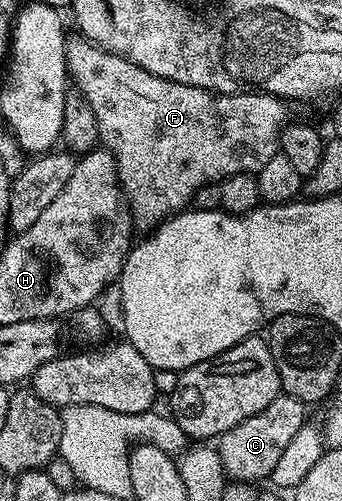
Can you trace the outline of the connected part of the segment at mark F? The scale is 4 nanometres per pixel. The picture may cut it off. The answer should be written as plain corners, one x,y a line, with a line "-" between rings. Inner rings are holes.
79,34
73,36
73,40
71,37
64,46
66,50
66,62
68,63
68,75
71,83
74,85
75,91
81,92
86,98
86,102
90,102
90,108
94,110
94,118
98,118
100,144
107,151
111,152
112,157
116,159
116,173
120,175
120,187
127,200
126,208
130,216
132,212
133,217
131,216
131,219
134,221
137,229
144,228
143,230
151,230
157,224
175,216
177,212
185,211
191,205
194,194
198,194
198,186
202,186
203,184
218,184
228,176
233,176
239,172
250,172
253,174
260,172
262,166
266,166
266,162
270,162
270,158
274,158
280,152
282,129
289,123
289,105
281,100
279,96
269,96
263,90
248,92
245,96
223,96
220,93
223,91
220,90
212,91
207,88
195,88
182,82
163,80
146,70
142,70
142,66
130,62
125,56
107,52
99,44
94,44
91,40
86,40

